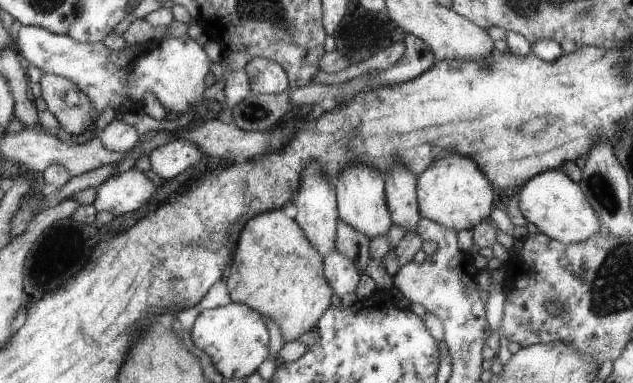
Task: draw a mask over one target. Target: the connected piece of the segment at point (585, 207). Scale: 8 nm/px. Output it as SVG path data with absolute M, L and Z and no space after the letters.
M560 169L541 172L519 192L519 207L525 219L552 240L564 244L584 242L596 235L608 236L609 230L600 220L598 213L584 196L580 184L570 180Z

